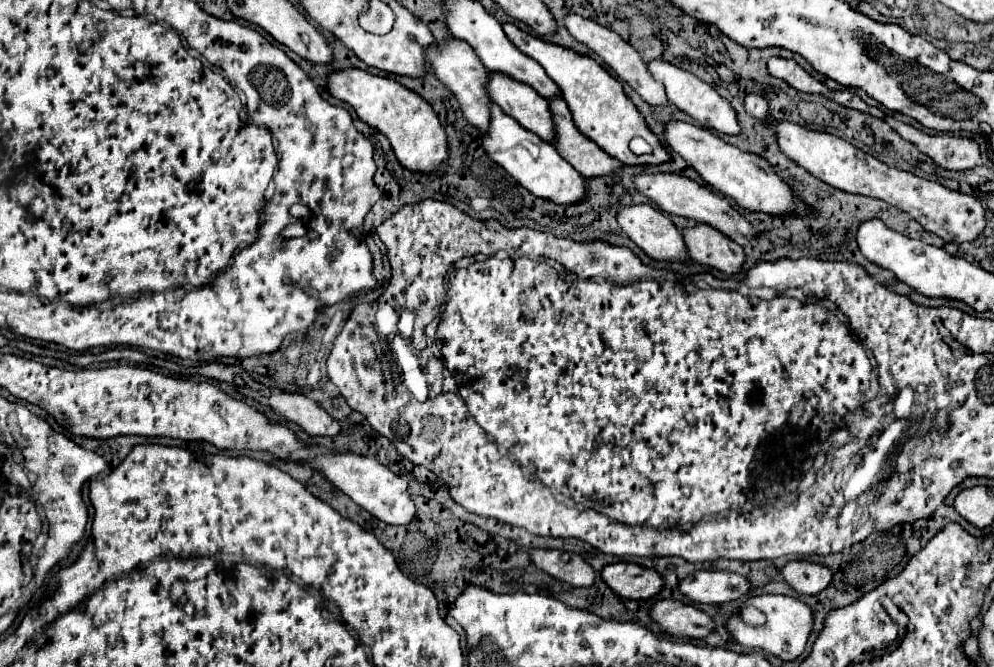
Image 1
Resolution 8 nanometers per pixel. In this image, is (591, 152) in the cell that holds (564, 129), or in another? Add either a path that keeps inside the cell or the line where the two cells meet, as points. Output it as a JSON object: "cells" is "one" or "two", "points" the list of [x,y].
{"cells":"one","points":[[576,145]]}

